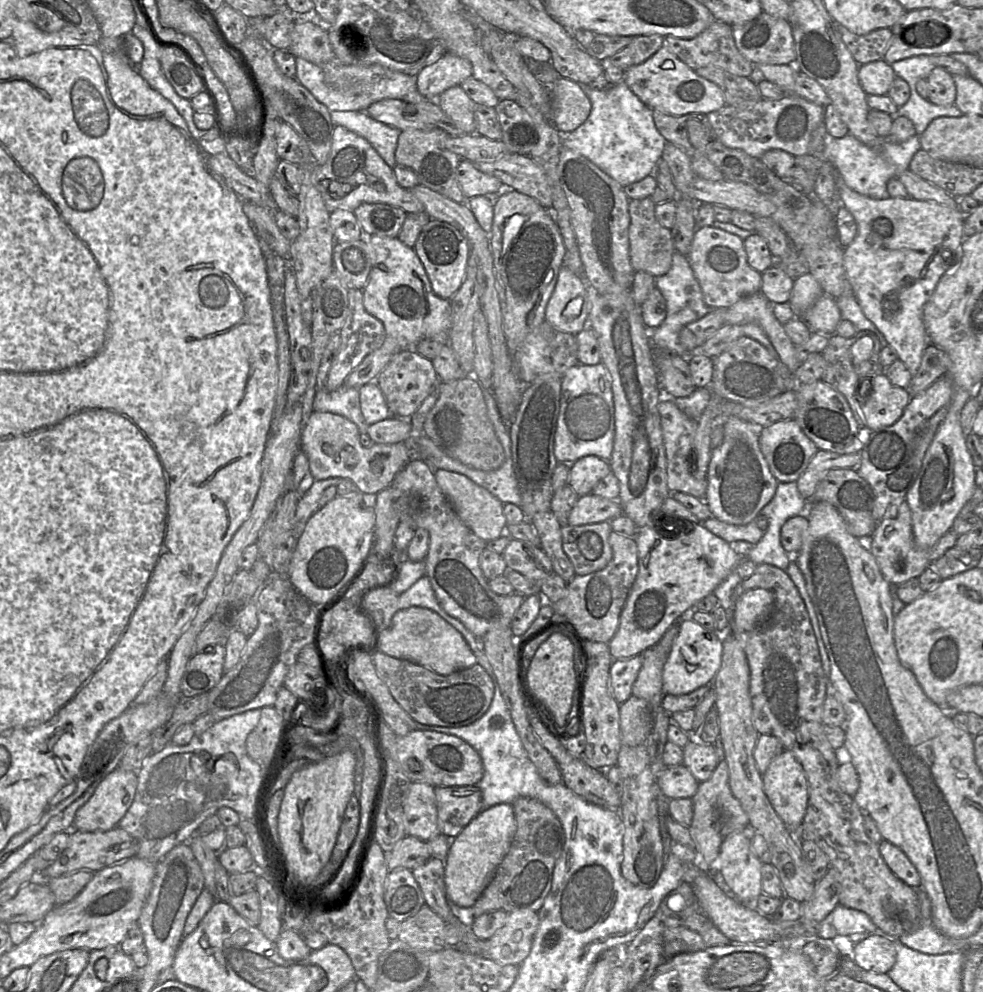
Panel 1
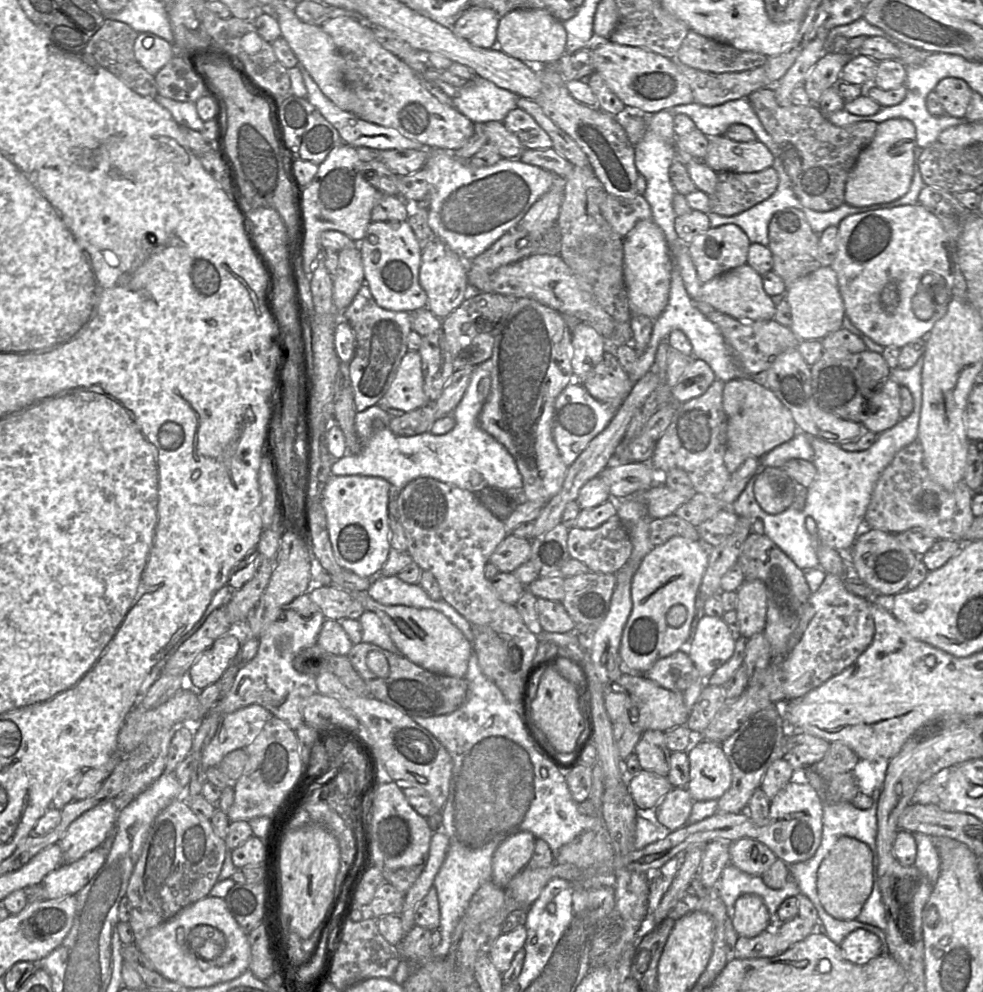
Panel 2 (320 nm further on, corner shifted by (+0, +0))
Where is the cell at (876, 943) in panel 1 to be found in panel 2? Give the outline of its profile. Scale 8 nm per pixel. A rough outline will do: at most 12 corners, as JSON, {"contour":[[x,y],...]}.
{"contour":[[859,928],[840,944],[848,961],[864,965],[882,953],[880,939]]}

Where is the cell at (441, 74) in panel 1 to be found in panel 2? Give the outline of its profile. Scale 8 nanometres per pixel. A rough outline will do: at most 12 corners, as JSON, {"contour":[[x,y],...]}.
{"contour":[[471,6],[451,29],[472,45],[490,49],[500,18]]}

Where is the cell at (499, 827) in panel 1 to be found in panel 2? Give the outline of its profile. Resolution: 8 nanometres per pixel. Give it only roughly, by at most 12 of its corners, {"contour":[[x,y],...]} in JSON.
{"contour":[[519,832],[492,858],[491,881],[504,889],[529,863],[536,837]]}

